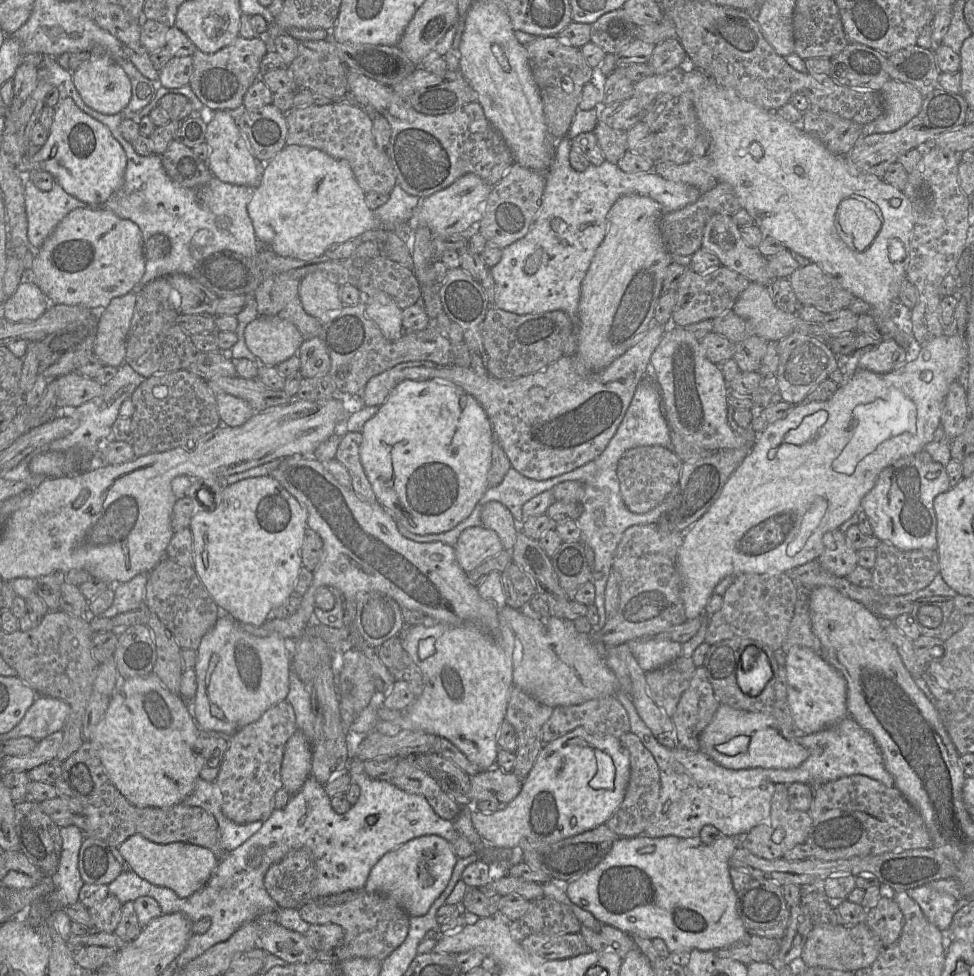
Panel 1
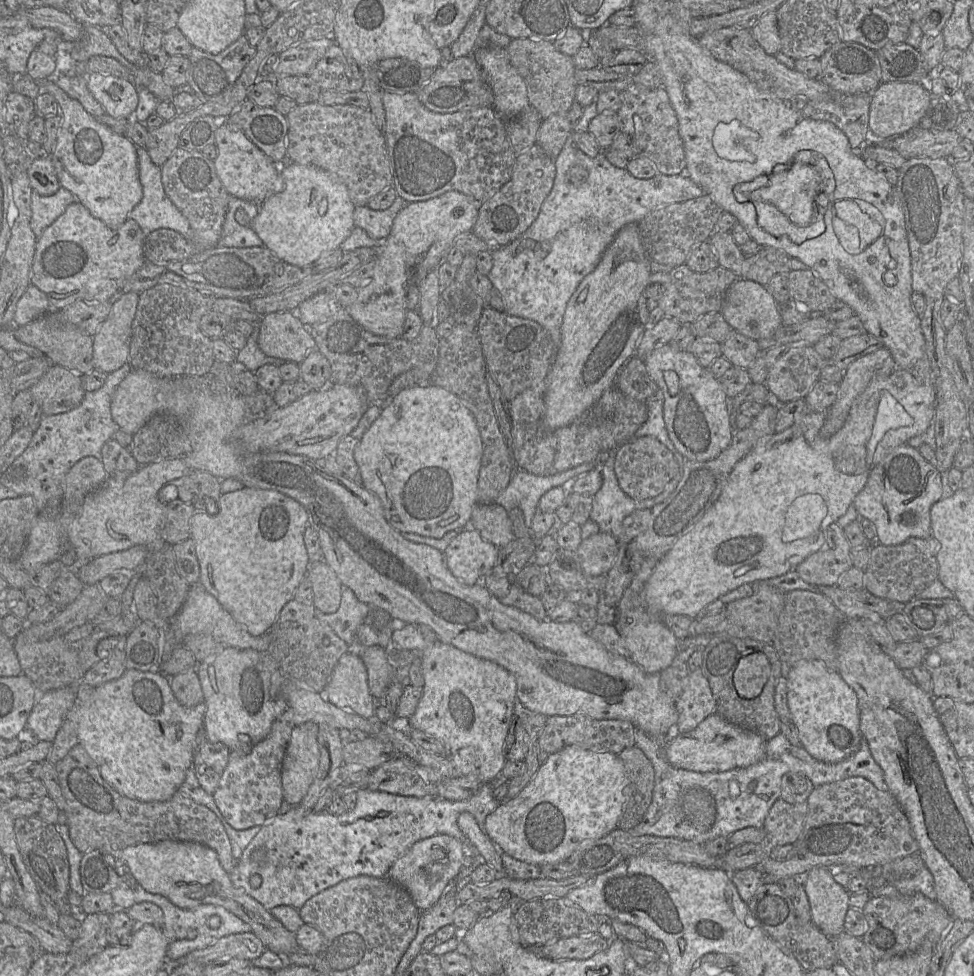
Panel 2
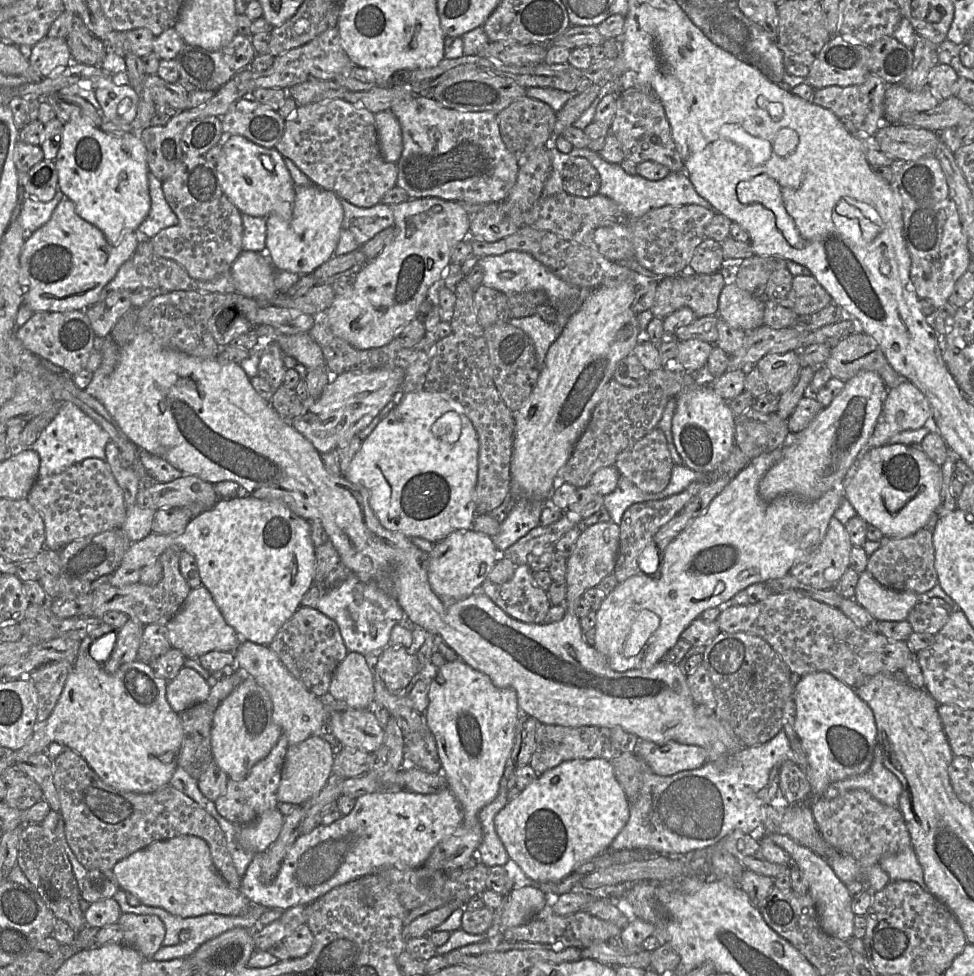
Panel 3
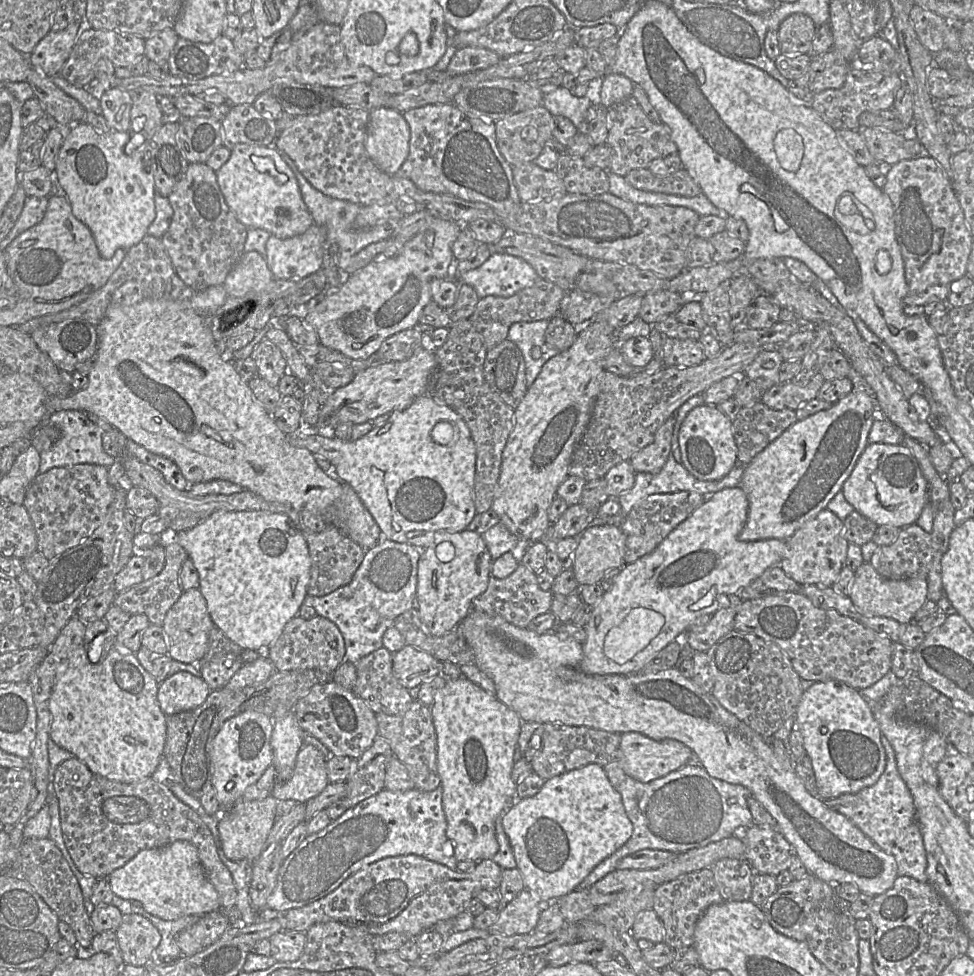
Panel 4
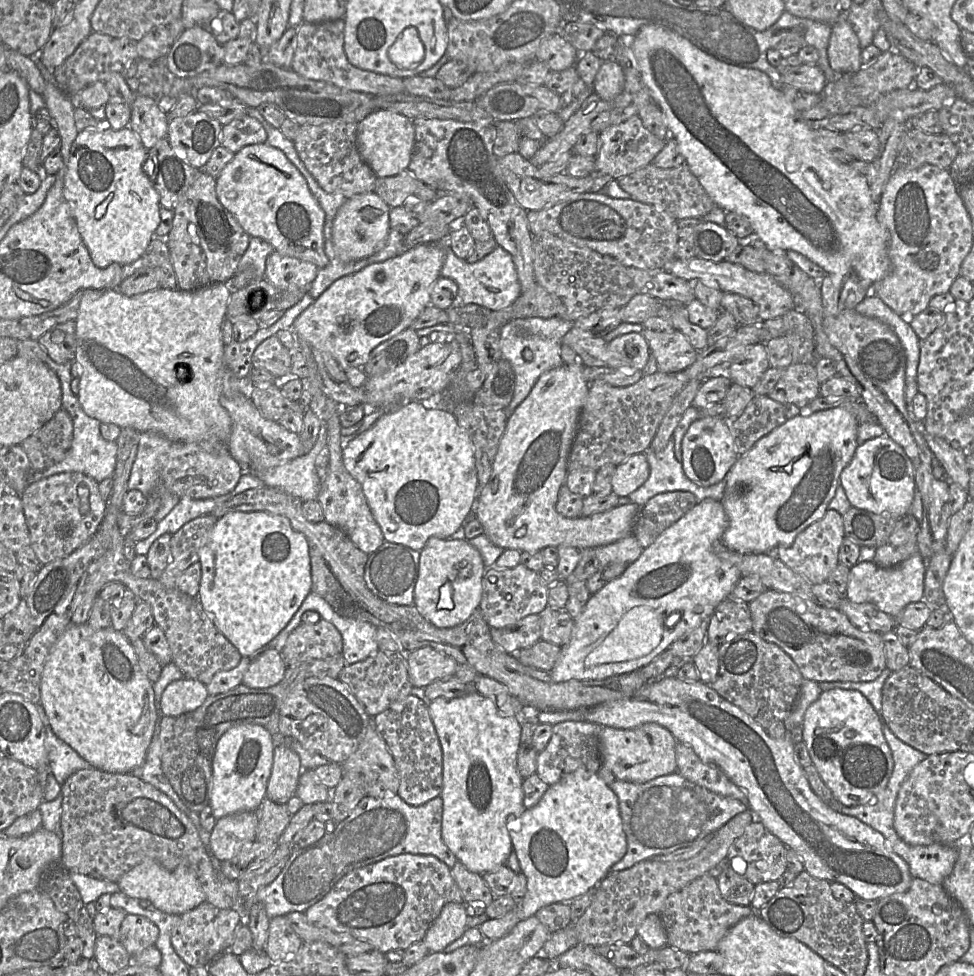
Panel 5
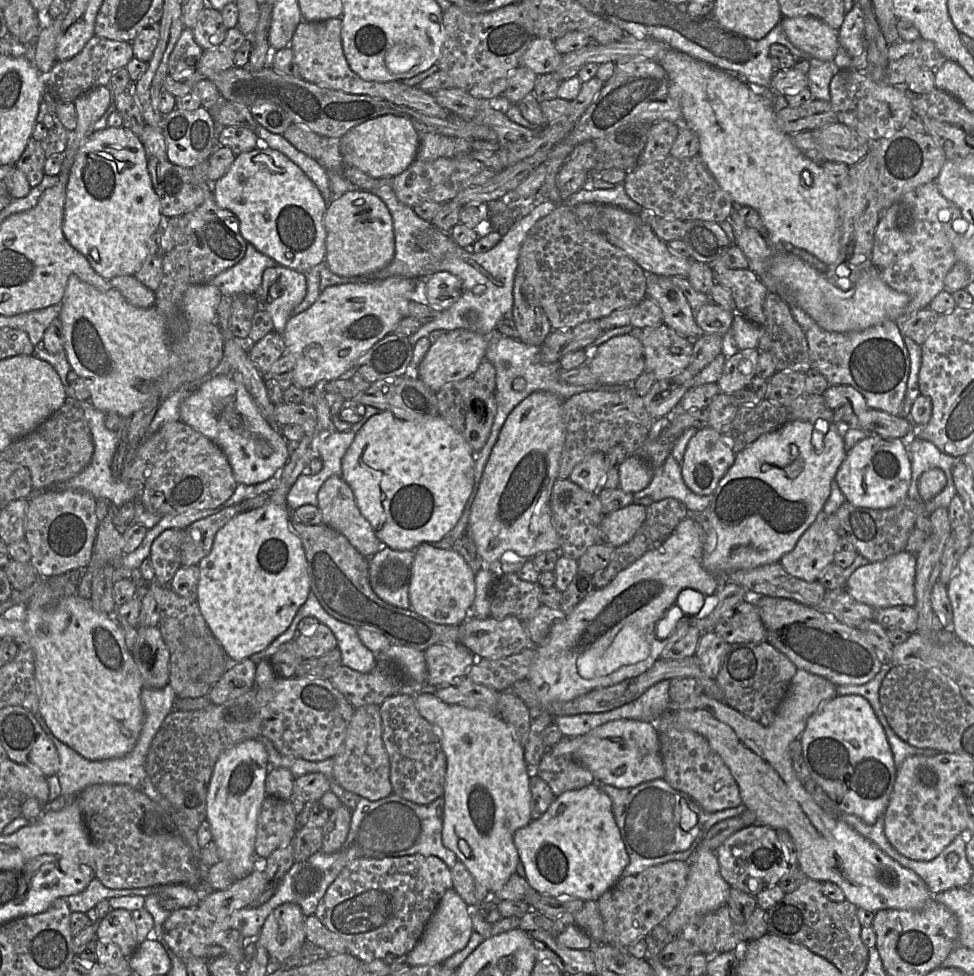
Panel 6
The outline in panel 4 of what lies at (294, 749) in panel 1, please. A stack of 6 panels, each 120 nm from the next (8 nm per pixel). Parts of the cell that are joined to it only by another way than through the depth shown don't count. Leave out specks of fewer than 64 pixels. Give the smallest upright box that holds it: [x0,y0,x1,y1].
[272,744,329,804]

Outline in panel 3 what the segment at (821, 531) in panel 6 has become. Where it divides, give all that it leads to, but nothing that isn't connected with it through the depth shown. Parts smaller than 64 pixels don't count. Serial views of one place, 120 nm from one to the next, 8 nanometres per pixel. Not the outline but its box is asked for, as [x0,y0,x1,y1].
[789,516,852,589]

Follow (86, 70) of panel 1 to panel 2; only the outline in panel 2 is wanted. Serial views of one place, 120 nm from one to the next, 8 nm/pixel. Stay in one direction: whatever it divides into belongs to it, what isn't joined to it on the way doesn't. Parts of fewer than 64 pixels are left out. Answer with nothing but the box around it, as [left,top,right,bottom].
[87,72,137,119]

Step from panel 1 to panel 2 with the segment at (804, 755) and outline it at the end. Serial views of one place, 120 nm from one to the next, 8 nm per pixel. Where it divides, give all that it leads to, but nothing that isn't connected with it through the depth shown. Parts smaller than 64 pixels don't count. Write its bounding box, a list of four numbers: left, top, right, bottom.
[665,713,766,772]

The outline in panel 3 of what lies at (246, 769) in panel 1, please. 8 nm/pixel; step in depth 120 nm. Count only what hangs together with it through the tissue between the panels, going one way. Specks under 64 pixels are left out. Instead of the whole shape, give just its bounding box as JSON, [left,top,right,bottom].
[215,734,289,825]

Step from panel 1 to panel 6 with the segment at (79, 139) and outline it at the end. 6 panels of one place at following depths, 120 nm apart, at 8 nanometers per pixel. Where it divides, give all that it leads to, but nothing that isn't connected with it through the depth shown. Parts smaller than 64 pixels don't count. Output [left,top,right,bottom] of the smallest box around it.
[63,127,161,280]

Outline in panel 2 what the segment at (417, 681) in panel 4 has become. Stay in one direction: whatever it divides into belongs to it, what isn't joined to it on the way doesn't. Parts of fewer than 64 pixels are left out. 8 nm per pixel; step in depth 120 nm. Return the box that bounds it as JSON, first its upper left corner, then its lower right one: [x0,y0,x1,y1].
[360,646,396,698]

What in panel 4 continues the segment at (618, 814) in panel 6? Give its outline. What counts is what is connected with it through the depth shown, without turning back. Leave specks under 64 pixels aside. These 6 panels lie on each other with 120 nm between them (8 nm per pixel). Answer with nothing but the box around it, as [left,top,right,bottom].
[605,761,753,872]

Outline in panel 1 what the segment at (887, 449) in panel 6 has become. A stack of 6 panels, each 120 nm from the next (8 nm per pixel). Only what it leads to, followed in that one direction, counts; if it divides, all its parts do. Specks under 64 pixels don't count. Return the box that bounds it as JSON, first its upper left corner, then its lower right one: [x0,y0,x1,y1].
[861,455,951,550]

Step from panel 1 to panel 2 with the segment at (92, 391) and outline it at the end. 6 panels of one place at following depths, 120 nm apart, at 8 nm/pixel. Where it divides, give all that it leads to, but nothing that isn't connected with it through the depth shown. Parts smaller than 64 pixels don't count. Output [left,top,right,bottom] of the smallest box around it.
[29,364,86,415]

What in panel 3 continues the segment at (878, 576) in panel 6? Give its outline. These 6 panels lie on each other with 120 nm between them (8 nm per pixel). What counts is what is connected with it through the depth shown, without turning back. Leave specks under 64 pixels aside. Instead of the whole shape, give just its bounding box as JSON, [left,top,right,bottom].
[855,570,919,621]

